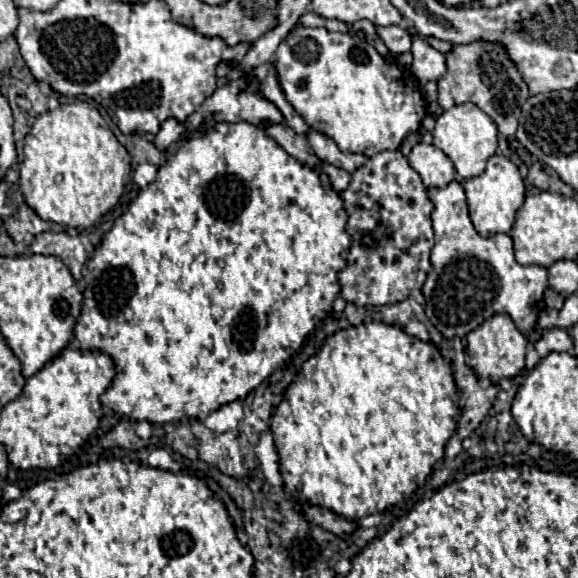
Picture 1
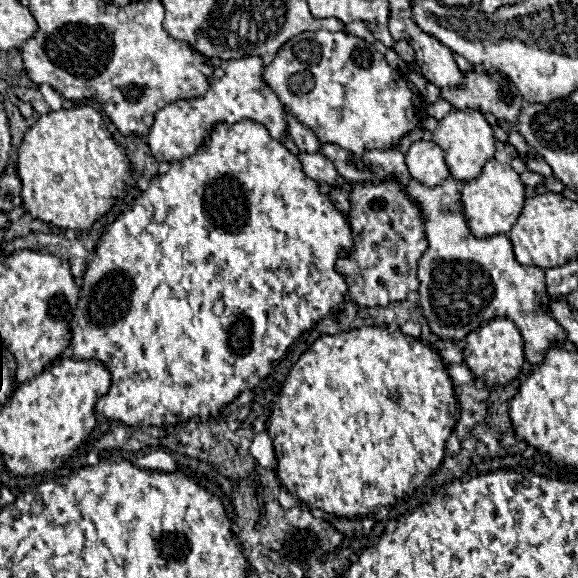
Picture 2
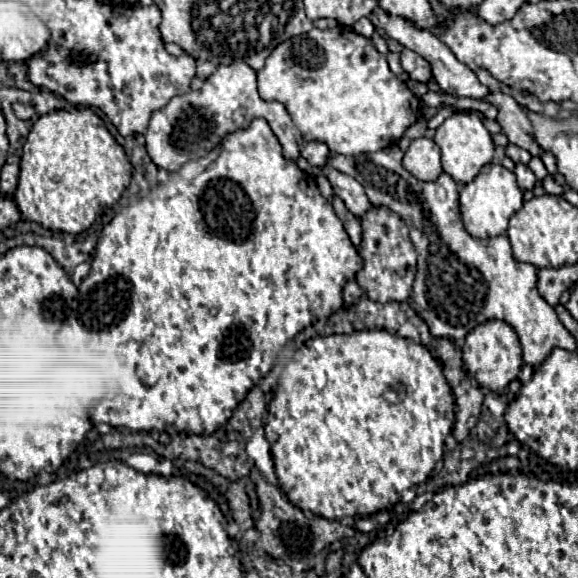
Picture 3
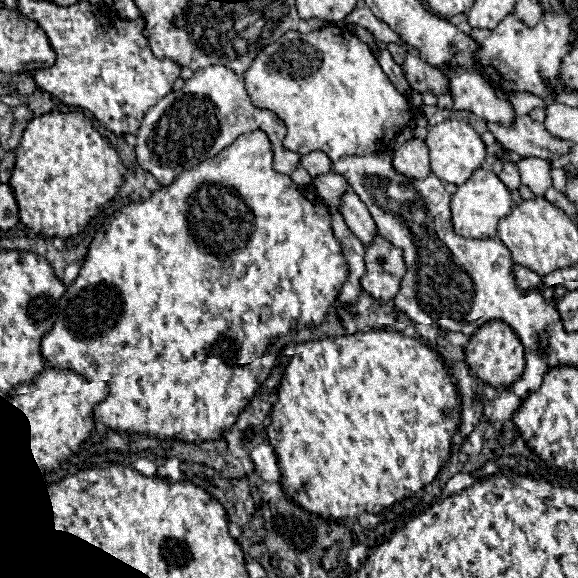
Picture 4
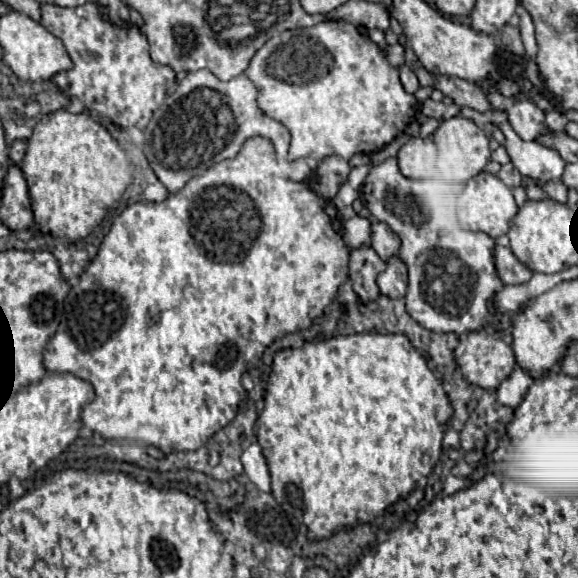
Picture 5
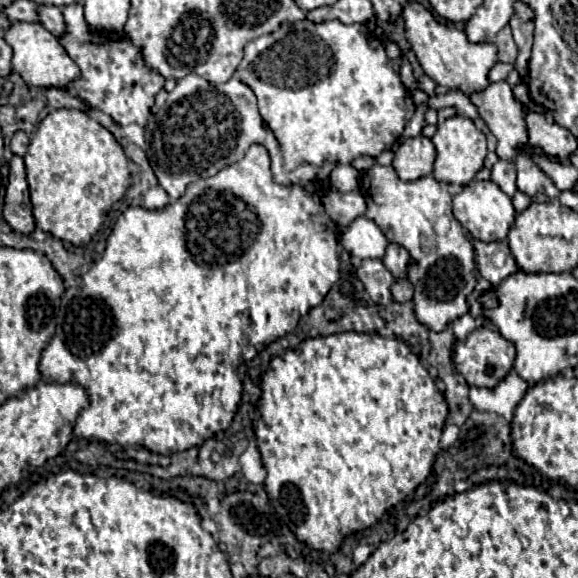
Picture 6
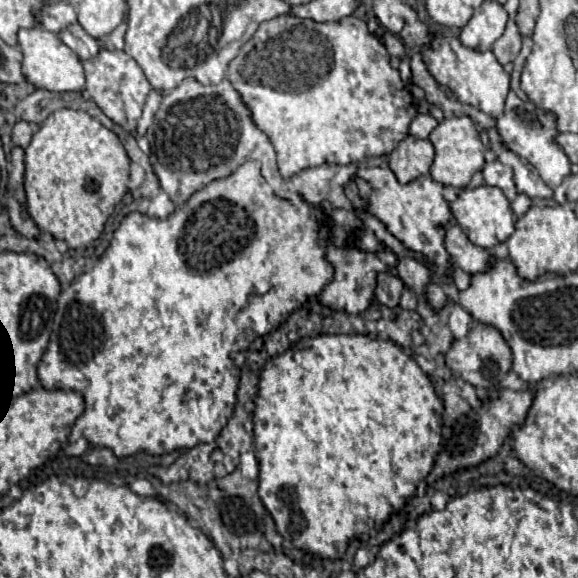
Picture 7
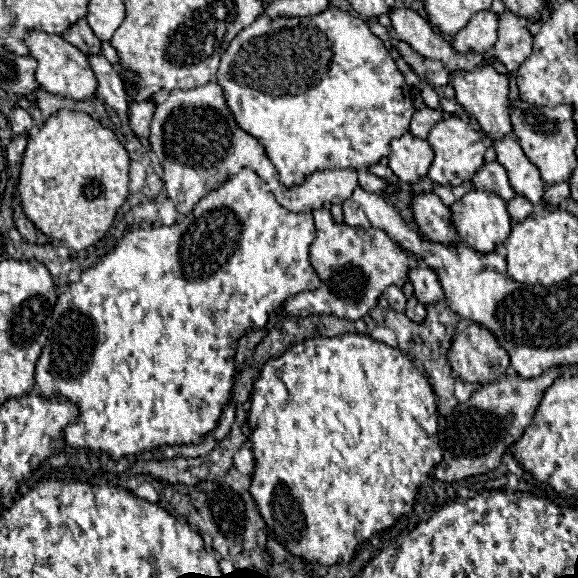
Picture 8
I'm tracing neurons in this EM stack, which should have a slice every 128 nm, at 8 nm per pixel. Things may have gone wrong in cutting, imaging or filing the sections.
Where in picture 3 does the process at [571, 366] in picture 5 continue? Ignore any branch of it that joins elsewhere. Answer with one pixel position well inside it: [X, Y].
[461, 281]

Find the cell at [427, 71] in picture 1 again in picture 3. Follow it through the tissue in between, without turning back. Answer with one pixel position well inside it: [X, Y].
[455, 78]

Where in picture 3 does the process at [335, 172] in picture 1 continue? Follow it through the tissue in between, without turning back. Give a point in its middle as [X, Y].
[353, 228]

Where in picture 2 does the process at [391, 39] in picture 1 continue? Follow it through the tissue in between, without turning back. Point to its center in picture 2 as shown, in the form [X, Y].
[404, 50]

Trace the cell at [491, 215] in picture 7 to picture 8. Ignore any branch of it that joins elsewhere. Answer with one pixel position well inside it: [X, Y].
[481, 219]

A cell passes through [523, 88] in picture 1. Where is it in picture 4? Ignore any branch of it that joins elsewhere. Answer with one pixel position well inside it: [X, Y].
[528, 139]

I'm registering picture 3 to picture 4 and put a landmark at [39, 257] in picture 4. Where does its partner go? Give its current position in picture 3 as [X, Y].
[47, 255]

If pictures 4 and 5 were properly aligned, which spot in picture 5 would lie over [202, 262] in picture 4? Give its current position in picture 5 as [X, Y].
[210, 260]

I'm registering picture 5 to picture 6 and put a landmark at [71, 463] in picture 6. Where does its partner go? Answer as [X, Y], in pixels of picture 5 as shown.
[71, 463]

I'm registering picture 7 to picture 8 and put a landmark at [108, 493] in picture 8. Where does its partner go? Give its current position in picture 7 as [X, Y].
[108, 493]

